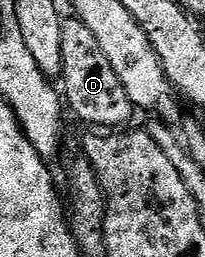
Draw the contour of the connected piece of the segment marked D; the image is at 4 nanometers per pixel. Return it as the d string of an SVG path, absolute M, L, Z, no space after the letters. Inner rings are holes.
M66 18L62 21L60 30L60 62L62 63L61 91L64 100L70 103L70 108L86 124L99 124L102 130L118 130L136 115L134 104L128 98L128 90L116 78L116 70L112 70L112 62L104 55L100 42L77 18Z

